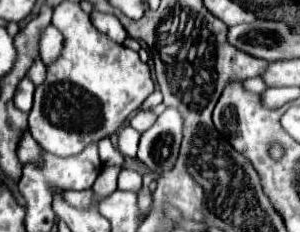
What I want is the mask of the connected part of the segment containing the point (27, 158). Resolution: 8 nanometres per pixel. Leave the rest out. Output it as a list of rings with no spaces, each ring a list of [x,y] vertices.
[[[24,132],[24,136],[20,138],[20,148],[18,148],[18,160],[20,164],[42,164],[42,148],[36,144],[36,140],[30,136],[30,132]]]

